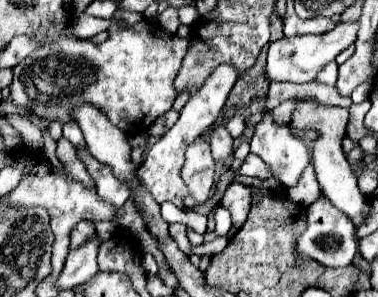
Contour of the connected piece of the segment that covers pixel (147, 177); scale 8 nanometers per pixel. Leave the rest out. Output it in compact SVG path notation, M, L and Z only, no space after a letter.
M221 64L203 84L203 88L185 104L185 108L181 110L179 114L179 120L175 122L175 126L163 136L159 138L147 152L141 168L139 168L139 178L141 182L147 186L147 190L153 194L153 198L161 204L165 200L173 202L175 206L183 208L183 200L189 196L189 190L185 186L185 182L179 178L179 170L183 166L183 156L185 156L185 150L187 146L201 134L203 128L211 126L215 122L215 118L219 116L221 108L225 106L225 100L233 88L237 80L237 70L227 66L227 64Z

